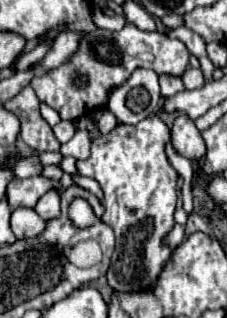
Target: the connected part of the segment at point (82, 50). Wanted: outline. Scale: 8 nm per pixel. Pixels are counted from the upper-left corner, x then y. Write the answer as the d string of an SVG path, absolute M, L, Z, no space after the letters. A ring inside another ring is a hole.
M128 23L122 31L112 33L106 29L96 29L86 33L80 41L76 53L62 63L58 69L44 73L42 77L34 77L30 81L38 99L48 103L52 109L60 113L60 119L80 119L82 115L90 115L96 109L104 107L108 101L106 89L112 85L122 85L134 69L148 67L156 73L182 75L188 67L190 53L186 45L178 39L170 39L158 31L140 31L136 25ZM84 77L86 85L76 85L76 79Z

